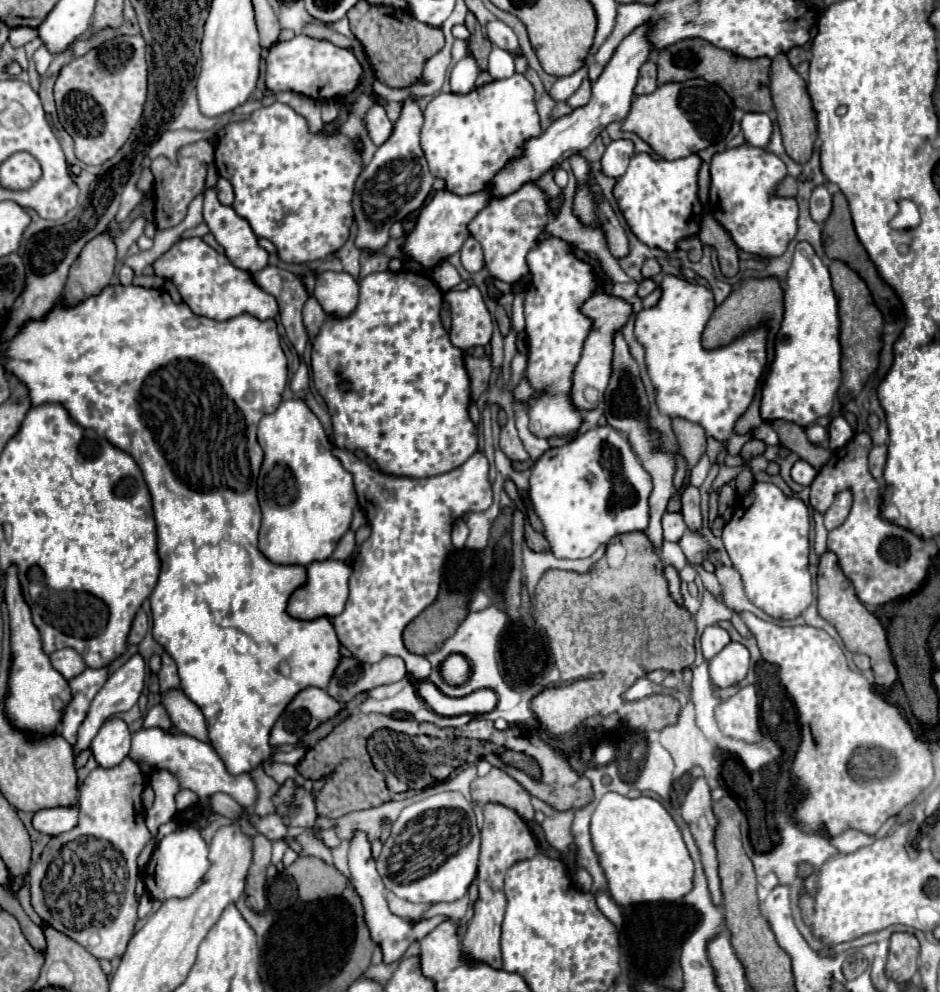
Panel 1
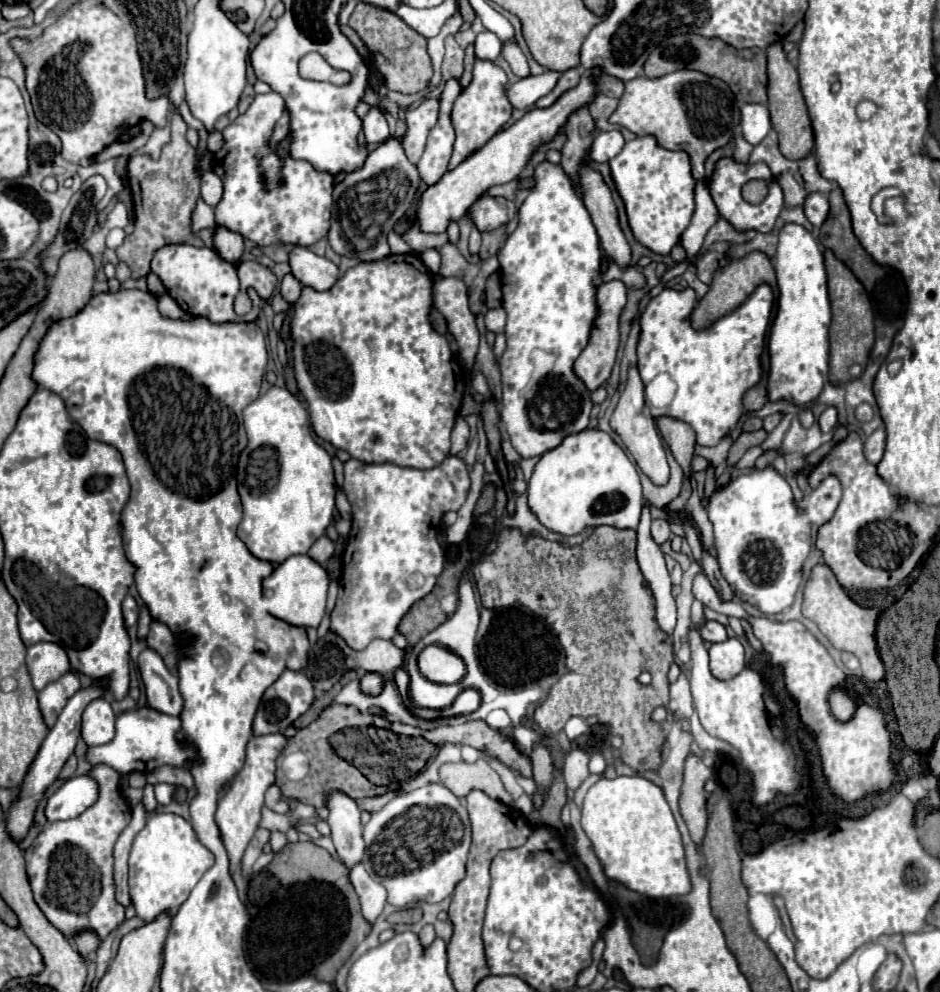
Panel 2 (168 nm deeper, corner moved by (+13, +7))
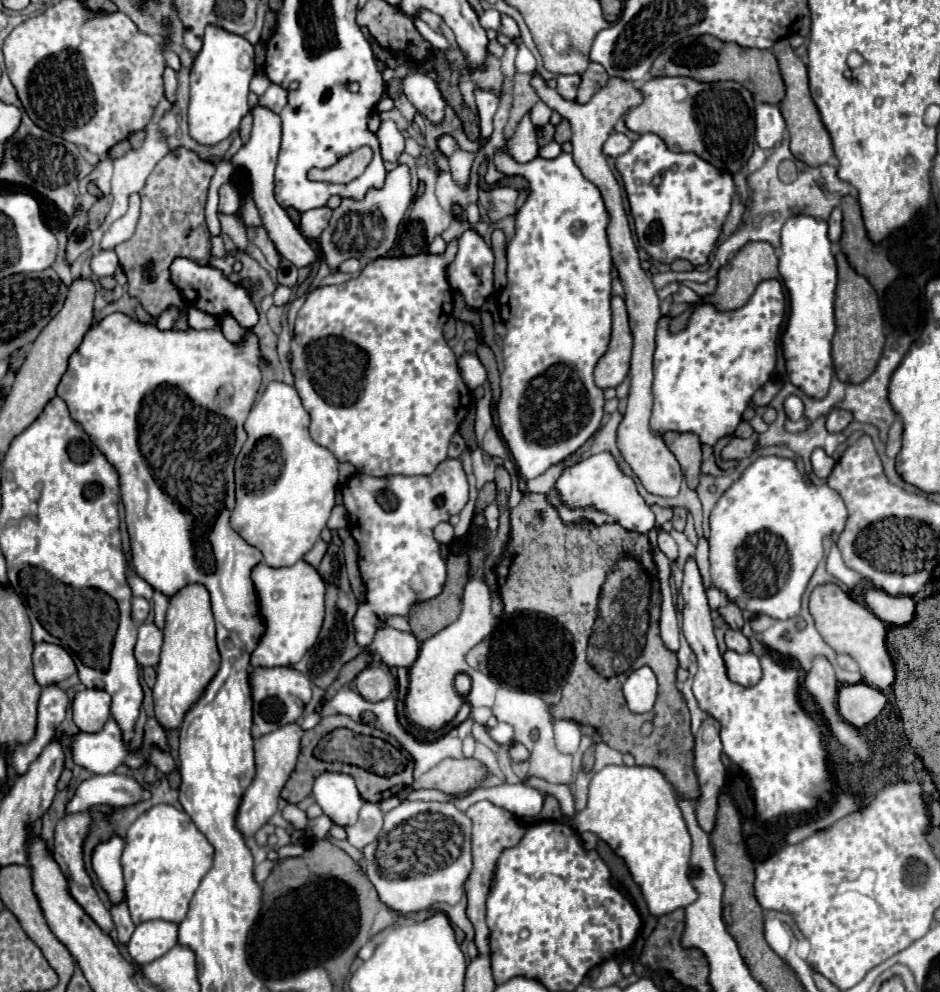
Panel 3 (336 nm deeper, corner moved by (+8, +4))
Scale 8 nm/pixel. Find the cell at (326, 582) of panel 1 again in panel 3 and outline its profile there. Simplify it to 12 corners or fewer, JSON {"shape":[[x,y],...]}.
{"shape":[[304,560],[260,562],[266,632],[252,666],[296,664],[324,622],[326,584]]}

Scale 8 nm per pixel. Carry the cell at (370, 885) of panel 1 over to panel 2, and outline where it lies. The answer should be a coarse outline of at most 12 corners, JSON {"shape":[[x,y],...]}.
{"shape":[[329,791],[325,807],[341,861],[361,861],[361,809],[343,791]]}

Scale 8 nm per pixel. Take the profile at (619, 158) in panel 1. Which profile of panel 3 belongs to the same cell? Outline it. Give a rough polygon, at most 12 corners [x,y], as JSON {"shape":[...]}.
{"shape":[[612,132],[602,148],[606,156],[618,158],[630,148],[624,134]]}

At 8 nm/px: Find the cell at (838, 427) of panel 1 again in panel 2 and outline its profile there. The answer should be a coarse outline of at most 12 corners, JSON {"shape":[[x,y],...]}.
{"shape":[[827,407],[819,417],[819,427],[829,433],[837,425],[837,409]]}

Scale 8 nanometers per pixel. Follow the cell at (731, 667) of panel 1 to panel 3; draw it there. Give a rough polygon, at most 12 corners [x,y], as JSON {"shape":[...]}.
{"shape":[[734,650],[722,654],[728,678],[752,686],[762,674],[752,652]]}

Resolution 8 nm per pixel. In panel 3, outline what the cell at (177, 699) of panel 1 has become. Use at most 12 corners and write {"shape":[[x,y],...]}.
{"shape":[[154,624],[138,628],[136,660],[142,668],[160,662],[162,632]]}

